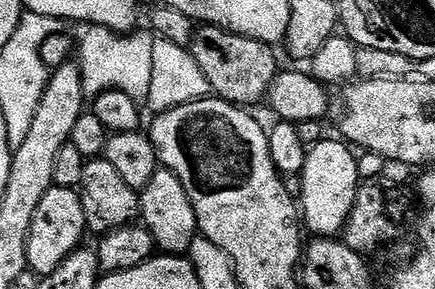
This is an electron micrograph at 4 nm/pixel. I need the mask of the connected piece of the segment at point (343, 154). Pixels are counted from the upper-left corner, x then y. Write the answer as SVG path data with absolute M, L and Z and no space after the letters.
M324 138L310 147L299 177L299 208L303 213L303 224L317 238L337 238L344 233L345 223L355 206L357 190L363 180L357 169L357 160L353 157L354 149L348 143L337 140Z

